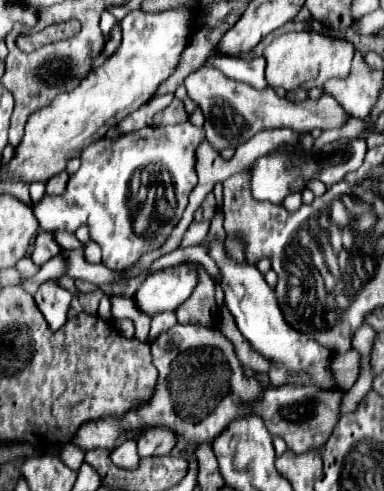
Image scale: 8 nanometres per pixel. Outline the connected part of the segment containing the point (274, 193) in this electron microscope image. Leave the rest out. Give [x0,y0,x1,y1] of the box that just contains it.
[250,137,368,203]

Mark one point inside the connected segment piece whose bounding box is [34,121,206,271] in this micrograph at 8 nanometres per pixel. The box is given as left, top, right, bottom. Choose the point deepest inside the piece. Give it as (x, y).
(131, 192)

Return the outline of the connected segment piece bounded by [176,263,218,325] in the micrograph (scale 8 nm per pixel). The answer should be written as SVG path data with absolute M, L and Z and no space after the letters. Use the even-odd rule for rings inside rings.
M194 263L198 271L198 285L192 295L178 307L178 323L202 323L216 325L218 317L218 301L216 301L216 279L204 269L204 265Z

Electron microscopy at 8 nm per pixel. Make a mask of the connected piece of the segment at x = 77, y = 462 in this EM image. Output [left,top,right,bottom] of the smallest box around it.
[60,445,85,472]

